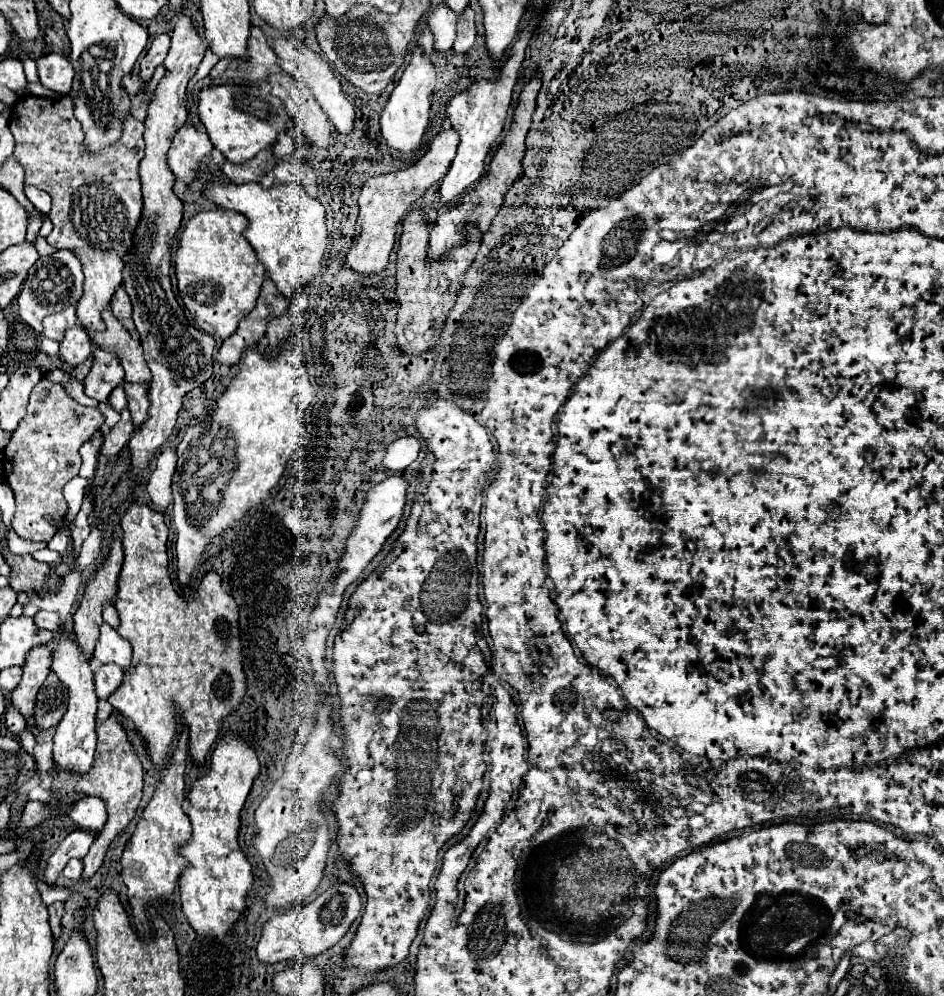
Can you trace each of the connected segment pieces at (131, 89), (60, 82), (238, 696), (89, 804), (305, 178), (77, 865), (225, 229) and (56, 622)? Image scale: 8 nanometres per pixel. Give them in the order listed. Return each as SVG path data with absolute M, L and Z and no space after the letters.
M129 73L129 75L125 75L125 79L123 79L123 89L127 91L127 95L135 95L135 91L141 87L141 79L139 79L139 75L137 73Z
M49 53L49 55L39 57L37 73L39 73L41 85L45 85L47 89L51 89L55 93L63 93L63 95L67 95L71 91L75 71L67 57L63 57L59 53Z
M131 503L121 517L121 527L125 561L119 573L115 597L115 607L121 619L117 632L131 643L132 662L131 667L127 667L123 673L119 691L113 691L107 701L135 723L139 735L143 735L147 741L149 757L157 767L161 767L167 759L167 753L173 745L173 735L177 737L175 731L179 723L187 725L189 729L189 751L193 761L205 761L213 743L217 741L221 719L229 715L245 695L245 673L241 667L241 639L235 599L223 591L217 571L207 571L188 598L177 593L169 579L166 547L169 531L163 513L149 505Z
M81 797L67 813L79 827L89 829L89 831L101 831L105 821L107 821L107 811L105 803L99 797Z
M279 163L275 165L263 179L263 187L271 187L271 183L301 183L305 185L305 189L309 193L315 193L317 191L317 185L315 185L315 175L311 173L311 169L307 171L309 167L305 167L303 163Z
M71 859L67 863L67 867L63 869L63 875L69 877L69 879L73 879L73 881L77 881L81 877L81 871L83 871L83 863L79 859Z
M213 209L195 213L179 235L175 251L177 291L195 327L215 339L227 339L235 333L239 321L255 307L259 289L265 281L265 269L255 249L243 237L247 219L237 211Z
M39 611L35 617L33 617L35 625L39 625L41 629L49 629L51 633L59 633L61 629L61 619L57 613L51 613L51 611Z

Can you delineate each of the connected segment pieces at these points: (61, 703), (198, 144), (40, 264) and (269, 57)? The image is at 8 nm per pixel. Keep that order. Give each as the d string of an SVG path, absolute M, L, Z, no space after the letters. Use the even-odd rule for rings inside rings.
M51 671L37 693L35 715L33 715L35 727L37 729L57 727L65 709L67 709L67 687Z
M191 123L177 129L169 151L169 163L175 177L183 183L191 183L199 173L203 157L207 157L211 149L213 145L203 129L193 127Z
M59 249L53 255L37 259L37 263L31 267L27 281L23 285L23 291L17 297L19 315L29 327L33 327L35 331L43 331L43 325L41 325L43 317L53 311L61 311L63 307L75 305L81 299L81 293L83 293L81 263L71 249Z
M251 25L251 35L249 35L249 41L247 41L247 59L219 59L219 63L211 69L211 77L213 79L219 79L221 77L221 83L235 83L239 79L247 79L247 81L263 81L267 79L271 73L279 73L279 65L277 65L277 55L273 51L273 47L267 43L263 31L255 25Z

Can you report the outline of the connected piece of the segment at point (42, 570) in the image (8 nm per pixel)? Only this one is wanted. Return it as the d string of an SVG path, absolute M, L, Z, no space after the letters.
M9 549L3 551L3 557L11 567L9 585L15 591L27 593L27 591L39 591L47 587L45 585L45 575L49 571L47 563L39 563L31 555L13 555Z

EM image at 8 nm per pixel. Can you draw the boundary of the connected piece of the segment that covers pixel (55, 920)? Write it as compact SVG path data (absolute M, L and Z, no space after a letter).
M63 903L49 905L49 923L51 923L55 939L61 935L61 915L63 915Z

